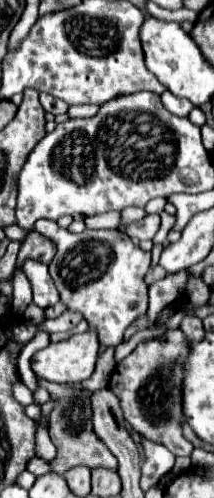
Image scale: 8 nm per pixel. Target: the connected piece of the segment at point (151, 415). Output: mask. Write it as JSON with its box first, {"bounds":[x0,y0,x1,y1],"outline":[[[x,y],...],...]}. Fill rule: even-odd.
{"bounds":[110,329,192,457],"outline":[[[180,329],[168,331],[166,341],[142,341],[138,347],[116,363],[116,369],[110,379],[110,391],[118,395],[122,413],[126,421],[138,431],[142,437],[164,445],[176,457],[188,457],[192,453],[192,445],[182,437],[182,397],[178,385],[182,385],[182,357],[186,357],[186,337]]]}

